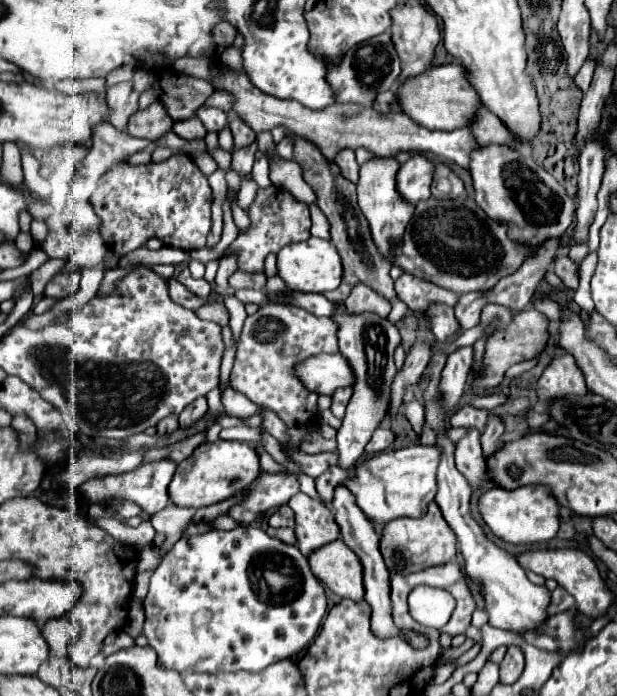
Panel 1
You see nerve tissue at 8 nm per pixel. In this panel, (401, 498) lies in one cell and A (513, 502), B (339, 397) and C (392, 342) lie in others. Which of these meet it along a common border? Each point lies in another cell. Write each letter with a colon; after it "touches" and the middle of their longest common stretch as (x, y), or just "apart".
A: apart
B: apart
C: touches (353, 465)

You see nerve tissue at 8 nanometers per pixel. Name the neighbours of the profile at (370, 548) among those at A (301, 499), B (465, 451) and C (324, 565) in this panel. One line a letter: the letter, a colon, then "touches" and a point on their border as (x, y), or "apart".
A: touches (335, 521)
B: apart
C: touches (360, 563)

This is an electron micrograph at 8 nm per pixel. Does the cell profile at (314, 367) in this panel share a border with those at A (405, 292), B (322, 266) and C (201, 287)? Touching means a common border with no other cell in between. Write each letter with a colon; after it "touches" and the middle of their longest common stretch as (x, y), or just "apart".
A: apart
B: apart
C: apart

